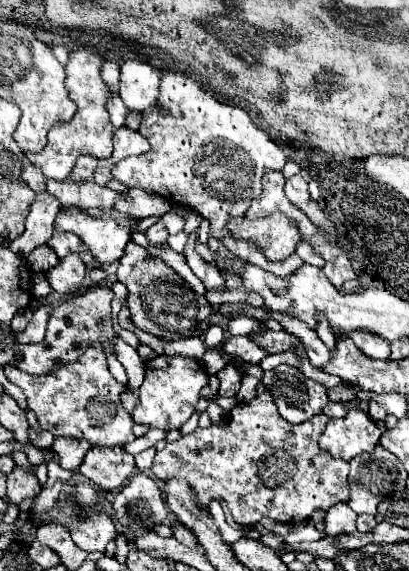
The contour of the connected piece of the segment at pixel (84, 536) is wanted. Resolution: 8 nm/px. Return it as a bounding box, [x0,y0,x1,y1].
[68,512,118,554]

